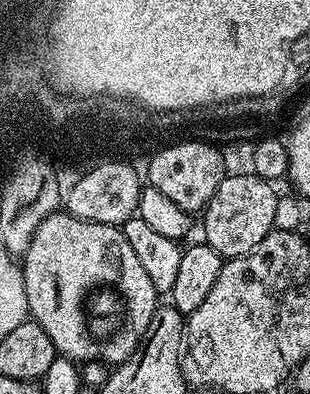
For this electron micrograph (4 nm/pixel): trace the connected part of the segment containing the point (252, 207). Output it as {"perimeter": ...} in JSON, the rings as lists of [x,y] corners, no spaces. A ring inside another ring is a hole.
{"perimeter":[[[248,171],[236,173],[233,177],[232,174],[225,175],[218,191],[214,191],[214,199],[210,199],[208,206],[202,210],[202,218],[204,217],[203,240],[210,247],[214,247],[214,251],[218,251],[221,257],[225,259],[241,257],[250,251],[254,251],[258,247],[258,243],[262,243],[262,239],[266,239],[266,235],[273,230],[275,203],[278,193],[272,189],[275,189],[273,182],[263,181],[261,177]]]}

